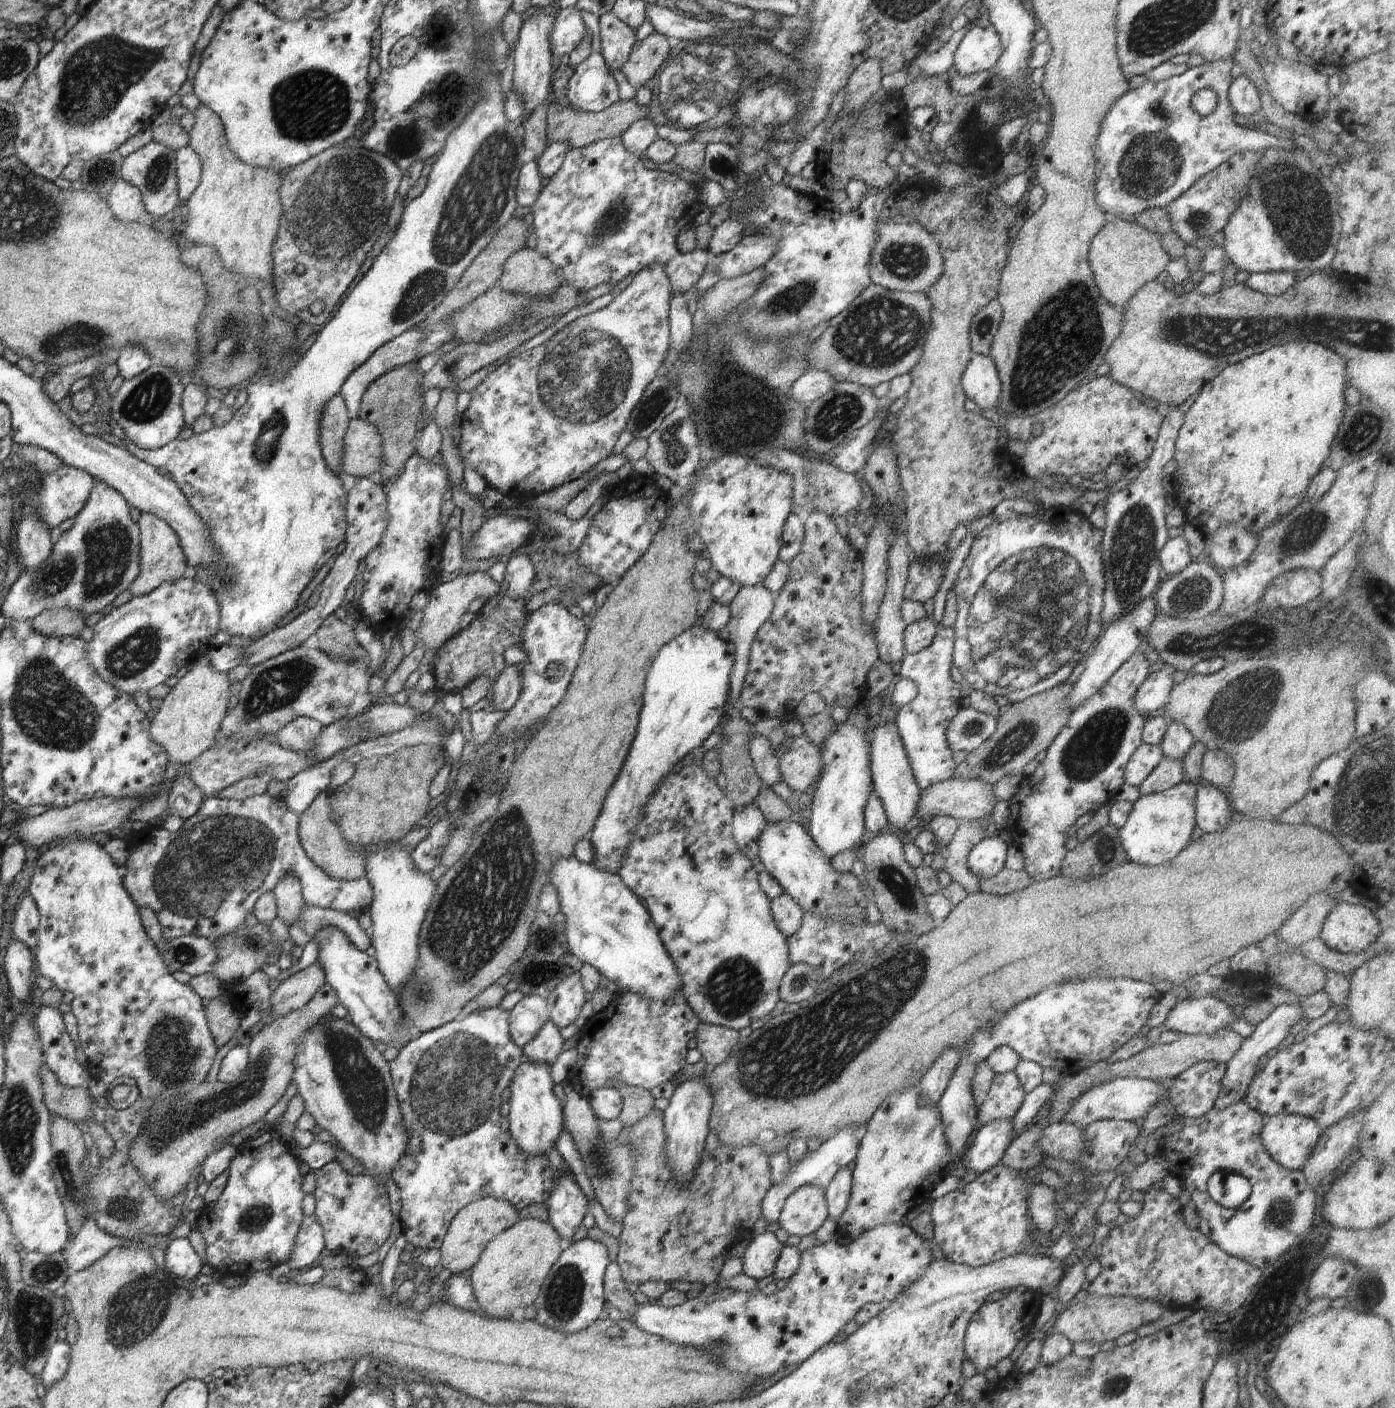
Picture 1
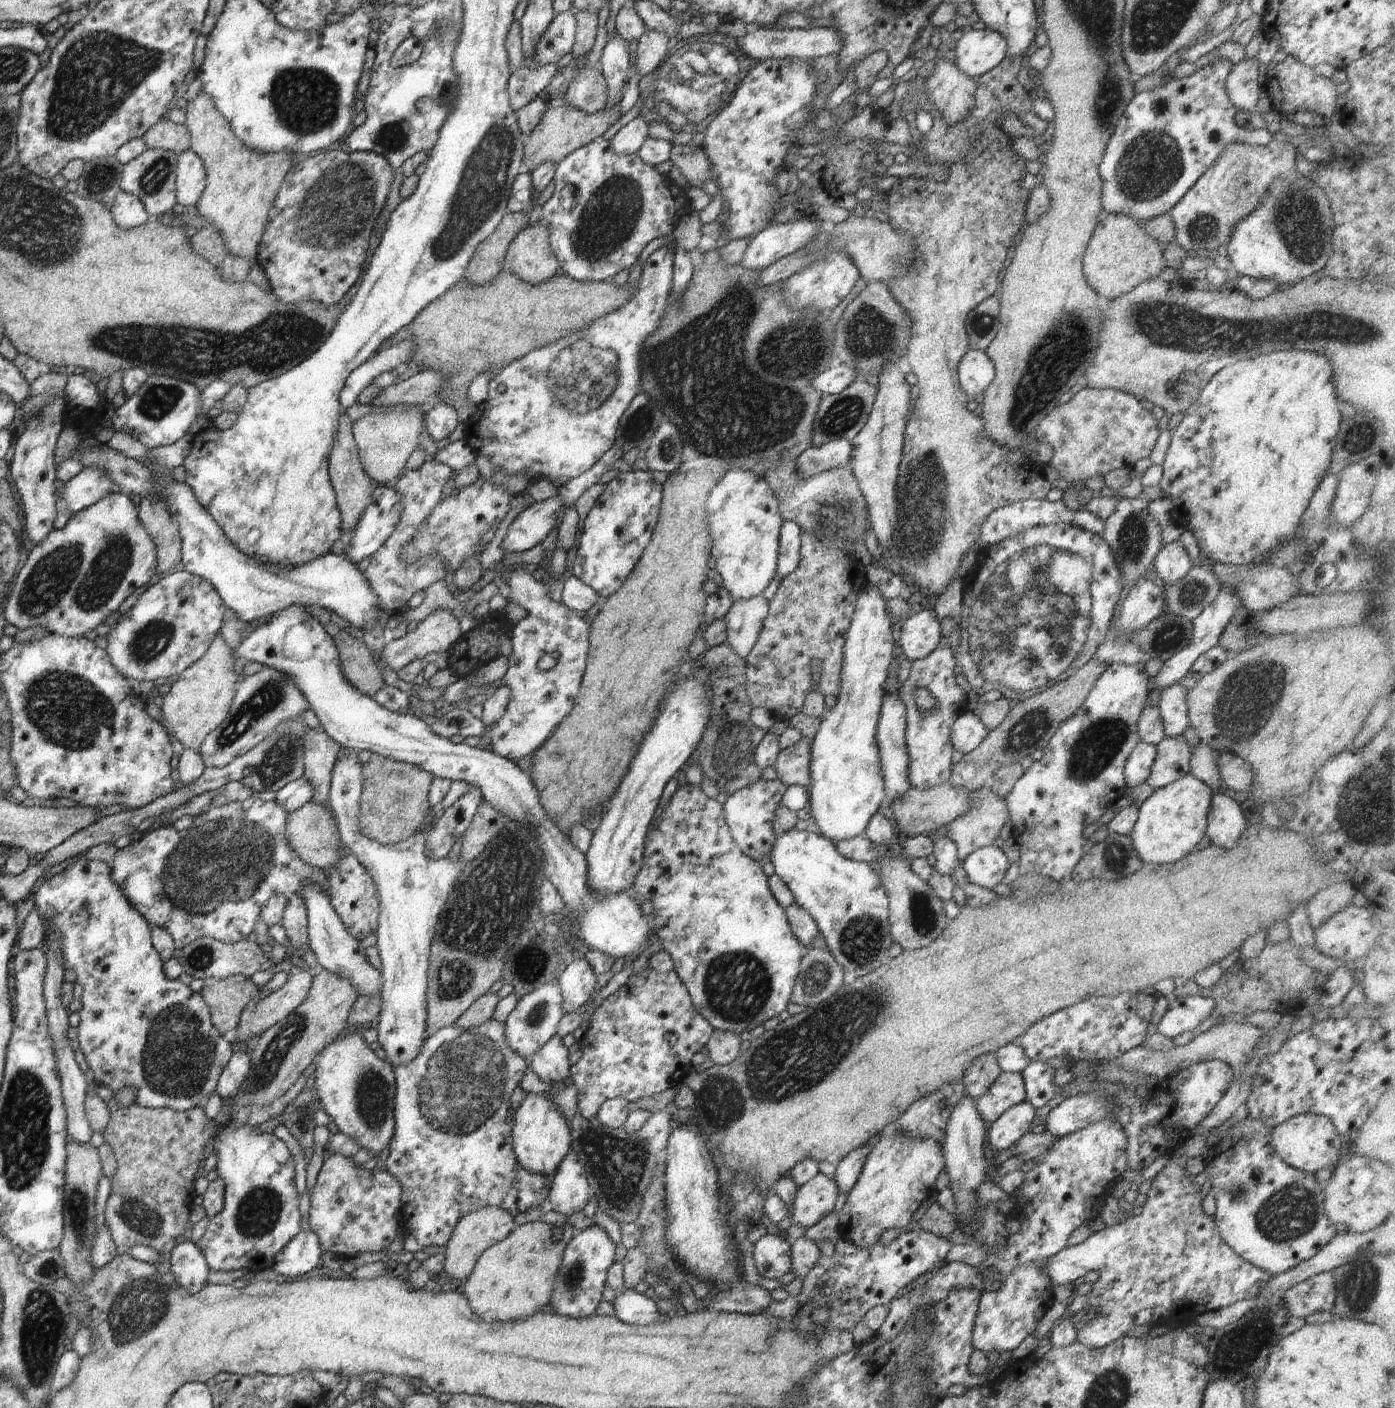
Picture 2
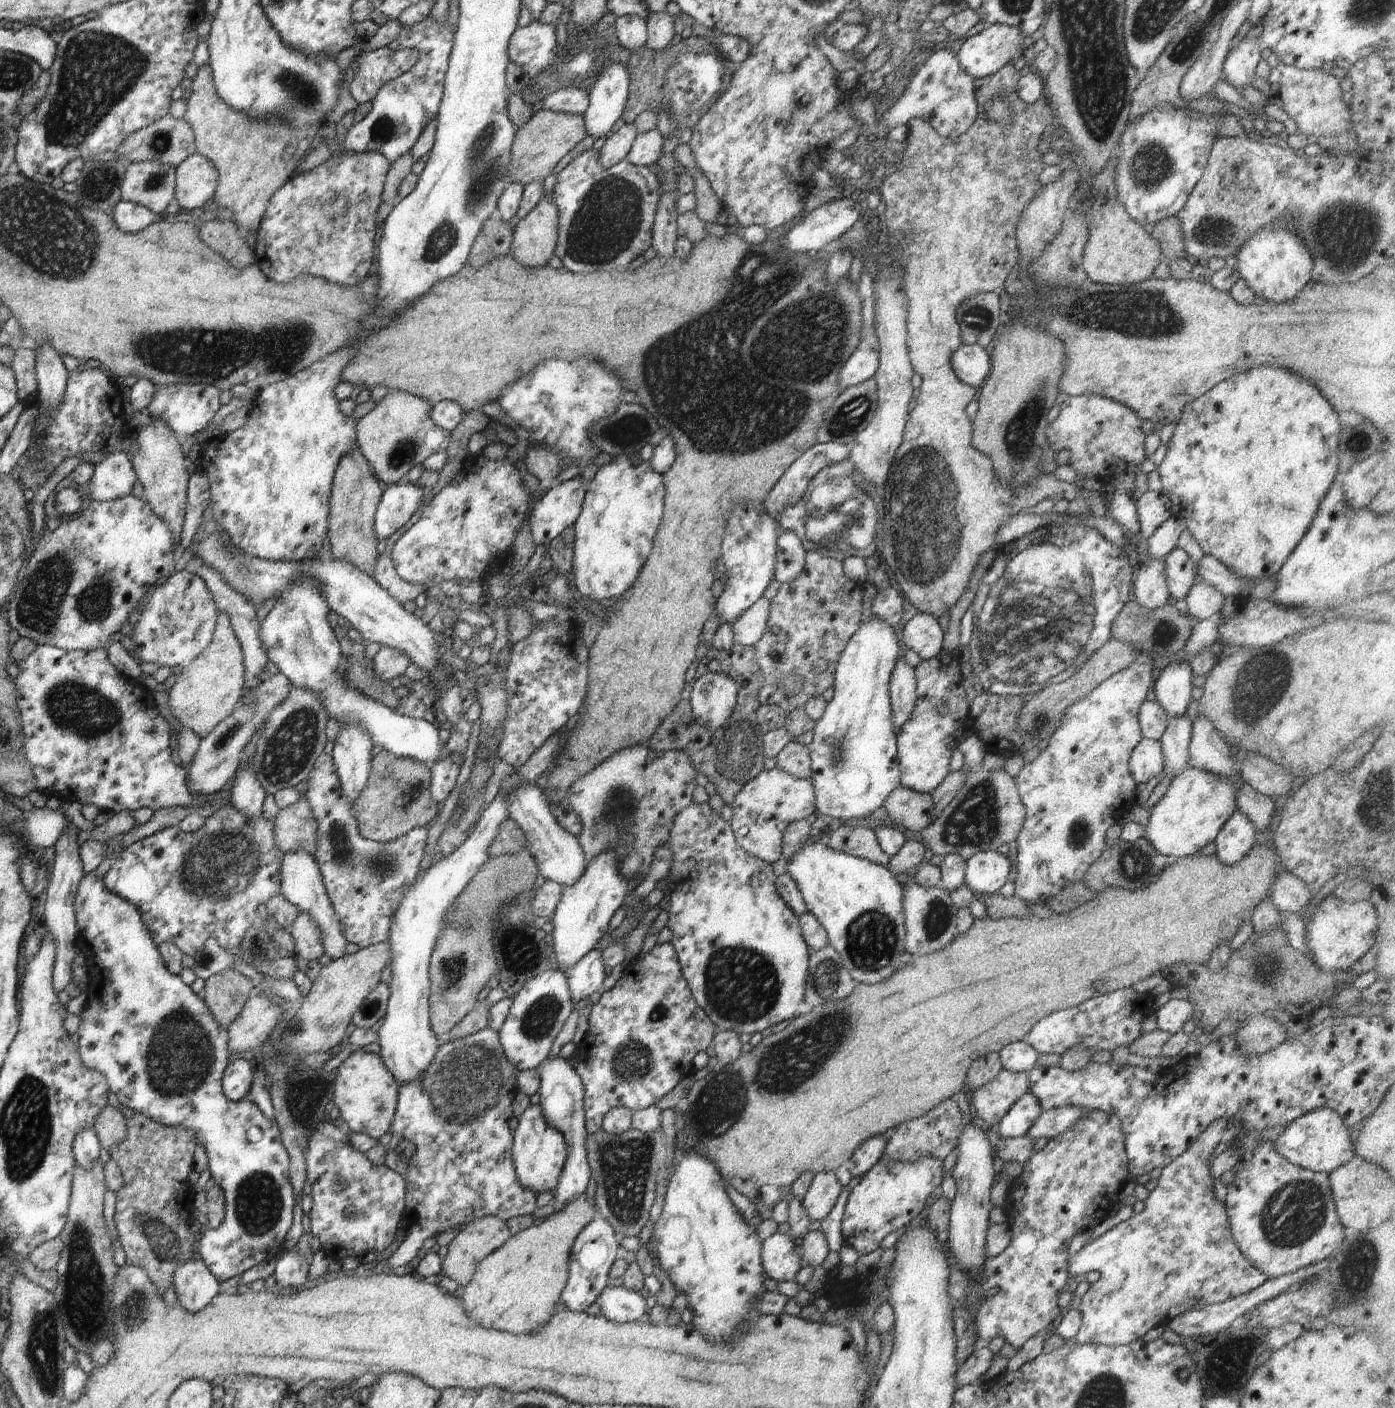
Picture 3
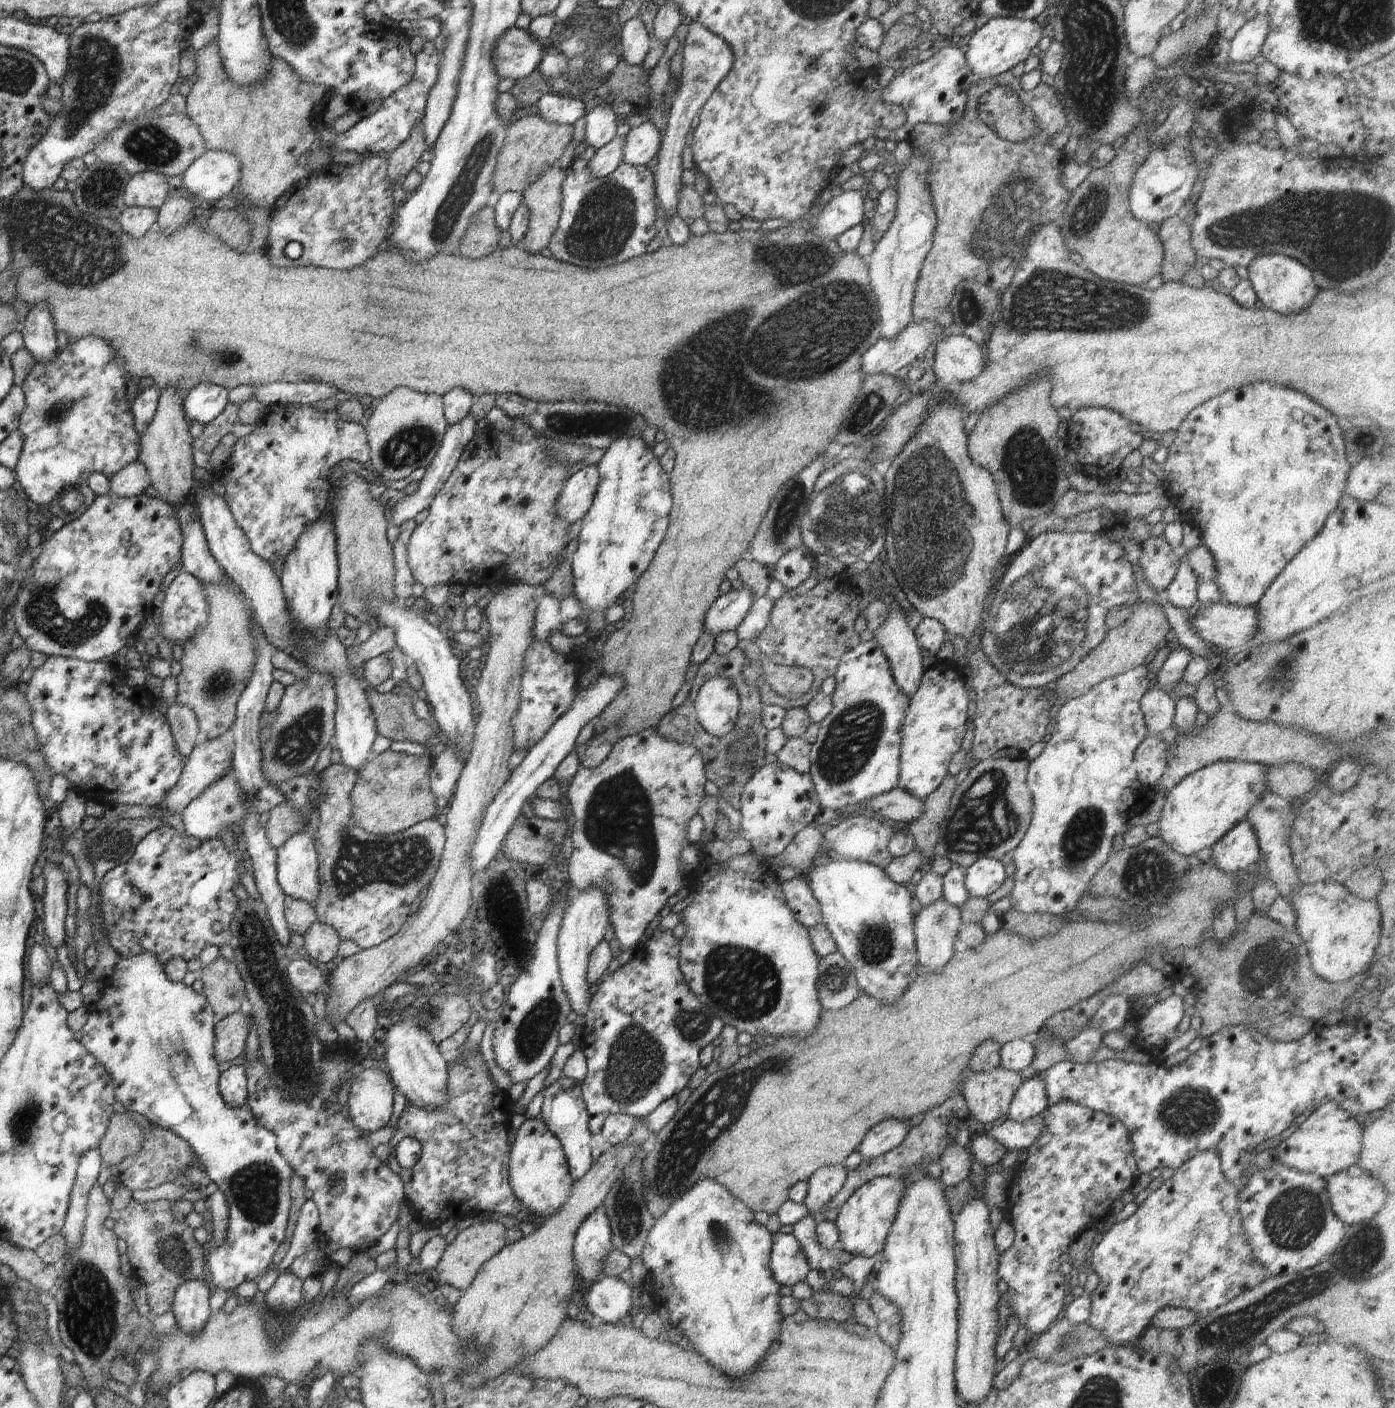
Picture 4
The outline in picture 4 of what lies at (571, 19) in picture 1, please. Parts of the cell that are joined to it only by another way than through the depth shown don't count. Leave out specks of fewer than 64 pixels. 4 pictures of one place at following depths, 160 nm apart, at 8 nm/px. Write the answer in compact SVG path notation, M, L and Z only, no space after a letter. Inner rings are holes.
M508 29L500 40L496 40L496 48L492 50L498 78L518 81L530 76L539 68L548 44L547 41L536 40L536 36L530 36L527 30Z

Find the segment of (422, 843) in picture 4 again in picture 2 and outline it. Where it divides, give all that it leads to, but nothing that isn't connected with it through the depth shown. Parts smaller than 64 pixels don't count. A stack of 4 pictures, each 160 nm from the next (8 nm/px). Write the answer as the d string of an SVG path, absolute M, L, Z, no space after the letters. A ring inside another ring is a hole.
M321 728L311 729L303 741L305 742L305 777L313 790L310 802L319 805L329 804L328 793L338 757L338 744ZM344 845L338 862L323 869L327 876L327 890L336 914L357 941L374 934L378 928L379 898L372 875L362 866L357 856Z

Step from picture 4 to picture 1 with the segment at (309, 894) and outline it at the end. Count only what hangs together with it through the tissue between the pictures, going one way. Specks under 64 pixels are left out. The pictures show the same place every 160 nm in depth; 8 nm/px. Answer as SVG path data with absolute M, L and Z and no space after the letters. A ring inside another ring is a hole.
M332 925L320 928L312 938L319 949L317 960L323 968L326 983L332 986L339 1002L348 1010L350 1022L372 1042L381 1042L398 1049L408 1044L410 1041L408 1030L411 1024L406 1022L403 1010L380 972L373 954L356 948L343 930Z

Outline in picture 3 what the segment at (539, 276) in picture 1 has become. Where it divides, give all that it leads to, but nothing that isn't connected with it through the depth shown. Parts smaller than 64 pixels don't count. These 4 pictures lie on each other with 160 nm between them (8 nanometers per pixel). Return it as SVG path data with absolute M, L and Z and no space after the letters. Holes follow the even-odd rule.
M544 195L540 202L513 229L510 254L525 267L546 267L547 262L555 255L559 214L553 196Z

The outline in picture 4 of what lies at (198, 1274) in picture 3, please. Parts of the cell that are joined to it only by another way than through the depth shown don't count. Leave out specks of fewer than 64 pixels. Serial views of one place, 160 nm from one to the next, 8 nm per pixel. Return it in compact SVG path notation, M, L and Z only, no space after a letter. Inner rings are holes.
M207 1279L184 1280L175 1291L172 1311L180 1330L190 1336L200 1332L211 1314Z

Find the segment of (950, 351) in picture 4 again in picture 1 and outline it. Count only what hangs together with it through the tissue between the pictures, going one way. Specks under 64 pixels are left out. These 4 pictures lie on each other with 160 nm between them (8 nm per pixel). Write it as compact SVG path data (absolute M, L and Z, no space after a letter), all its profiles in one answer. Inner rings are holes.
M973 353L961 376L968 399L974 400L980 412L997 405L1001 391L998 369L990 355Z

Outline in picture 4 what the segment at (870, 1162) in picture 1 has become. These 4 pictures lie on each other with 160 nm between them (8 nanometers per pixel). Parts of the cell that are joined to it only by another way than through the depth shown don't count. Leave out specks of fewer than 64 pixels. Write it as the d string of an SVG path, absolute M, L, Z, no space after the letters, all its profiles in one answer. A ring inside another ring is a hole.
M882 1176L857 1189L839 1209L835 1221L839 1234L839 1246L852 1257L872 1257L883 1252L890 1228L894 1225L895 1216L900 1208L902 1196L906 1190L903 1177Z

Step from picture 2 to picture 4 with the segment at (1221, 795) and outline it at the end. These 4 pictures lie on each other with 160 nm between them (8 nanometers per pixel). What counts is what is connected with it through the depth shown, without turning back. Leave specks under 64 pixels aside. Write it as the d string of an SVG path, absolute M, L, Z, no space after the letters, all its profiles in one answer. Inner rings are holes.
M1247 820L1228 830L1212 847L1211 863L1222 872L1242 872L1261 858L1255 831Z

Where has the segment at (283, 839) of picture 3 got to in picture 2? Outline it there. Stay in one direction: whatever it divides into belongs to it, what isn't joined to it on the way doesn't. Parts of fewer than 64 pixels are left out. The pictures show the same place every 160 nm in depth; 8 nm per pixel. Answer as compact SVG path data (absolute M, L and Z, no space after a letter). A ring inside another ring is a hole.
M308 801L299 809L287 813L285 837L306 864L320 869L338 862L339 852L344 848L337 832L337 822L328 803L319 805Z

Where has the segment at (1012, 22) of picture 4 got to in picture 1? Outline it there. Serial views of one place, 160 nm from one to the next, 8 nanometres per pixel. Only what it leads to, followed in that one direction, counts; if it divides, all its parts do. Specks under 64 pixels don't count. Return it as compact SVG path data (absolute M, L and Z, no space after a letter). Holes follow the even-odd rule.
M973 27L962 37L953 56L953 71L962 76L992 70L1002 52L998 33L994 28Z

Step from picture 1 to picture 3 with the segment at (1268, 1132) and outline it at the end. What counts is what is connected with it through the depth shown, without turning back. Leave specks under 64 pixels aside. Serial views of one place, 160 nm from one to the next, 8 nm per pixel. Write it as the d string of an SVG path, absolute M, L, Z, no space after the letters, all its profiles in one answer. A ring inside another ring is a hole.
M1319 1108L1288 1124L1275 1141L1275 1151L1293 1165L1329 1175L1333 1170L1354 1159L1354 1132L1348 1128L1336 1111Z

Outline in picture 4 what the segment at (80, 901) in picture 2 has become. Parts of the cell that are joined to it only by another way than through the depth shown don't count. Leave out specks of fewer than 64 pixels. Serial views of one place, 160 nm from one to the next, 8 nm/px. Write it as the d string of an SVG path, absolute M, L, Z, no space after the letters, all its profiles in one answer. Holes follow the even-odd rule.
M142 952L132 957L120 958L120 962L114 966L114 972L110 979L103 981L101 988L102 998L98 1002L89 1005L89 1018L80 1034L80 1043L86 1048L86 1051L94 1056L99 1064L102 1064L110 1077L112 1078L113 1088L115 1089L115 1098L128 1112L137 1112L144 1115L151 1124L158 1125L161 1128L174 1132L186 1141L199 1158L199 1162L204 1166L204 1170L210 1177L210 1181L218 1185L219 1192L225 1195L229 1207L229 1226L227 1229L227 1238L225 1244L216 1247L208 1254L206 1253L206 1269L207 1280L211 1281L216 1288L223 1290L236 1290L244 1281L256 1281L258 1276L272 1267L272 1259L276 1254L280 1244L285 1241L285 1231L289 1220L289 1211L291 1208L291 1179L294 1176L293 1169L290 1164L280 1154L277 1146L276 1134L272 1130L268 1130L266 1126L258 1124L258 1120L250 1111L246 1103L242 1107L232 1108L226 1105L223 1097L220 1095L218 1078L221 1075L219 1063L215 1057L215 1024L216 1015L213 1013L212 1006L208 1000L202 995L197 994L190 986L186 986L180 982L174 982L169 979L163 965L160 964L158 958L152 955L152 952Z

